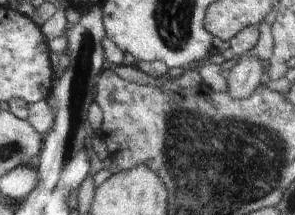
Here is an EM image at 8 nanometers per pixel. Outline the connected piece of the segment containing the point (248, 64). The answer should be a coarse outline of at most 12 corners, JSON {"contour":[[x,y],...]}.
{"contour":[[253,49],[225,73],[228,94],[248,98],[261,84],[266,63]]}

